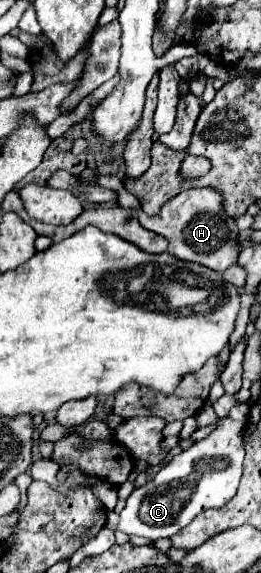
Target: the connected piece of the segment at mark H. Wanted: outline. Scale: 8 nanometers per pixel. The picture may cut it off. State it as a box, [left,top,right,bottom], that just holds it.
[96,175,240,273]

